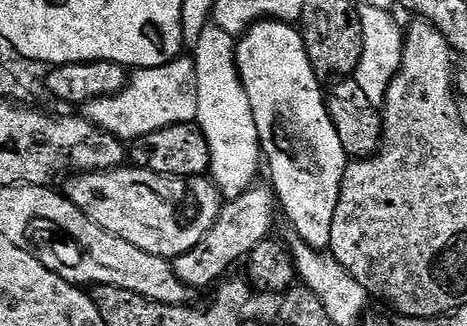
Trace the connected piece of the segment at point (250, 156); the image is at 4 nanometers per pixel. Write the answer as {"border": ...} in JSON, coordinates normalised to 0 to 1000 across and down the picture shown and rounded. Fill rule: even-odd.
{"border":[[[458,67],[439,80],[430,117],[413,141],[422,221],[420,371],[448,436],[452,475],[450,549],[460,555],[480,604],[514,601],[557,549],[559,457],[542,328],[510,227],[503,187],[505,113],[482,104]]]}

